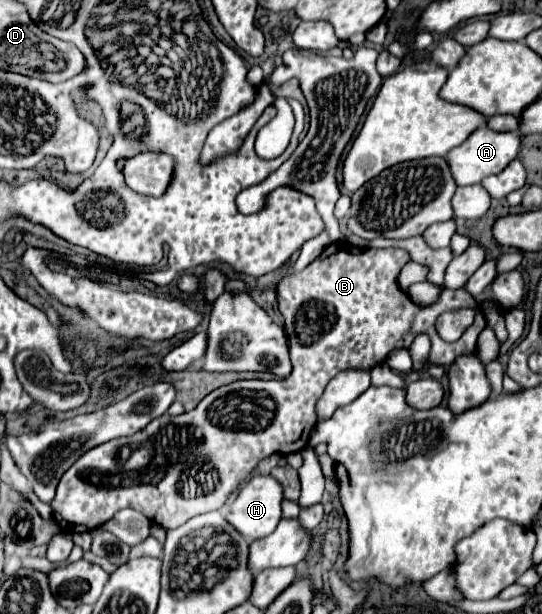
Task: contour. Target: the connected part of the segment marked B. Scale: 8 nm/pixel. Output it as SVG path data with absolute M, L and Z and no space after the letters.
M333 243L303 271L283 277L277 283L277 301L279 301L279 311L285 317L285 333L289 339L289 353L293 361L291 375L283 381L235 381L223 385L211 391L195 409L179 417L165 415L161 417L161 421L165 423L151 423L149 429L141 429L141 433L135 433L133 437L121 437L117 441L109 441L89 449L85 455L81 455L79 461L73 463L73 467L67 473L63 473L57 485L57 493L51 501L53 519L59 523L61 531L65 533L91 531L109 521L117 511L125 507L141 511L147 519L159 523L165 529L175 529L193 515L219 509L229 499L229 495L239 487L239 483L251 475L251 471L257 467L261 459L273 453L287 455L307 447L309 435L317 425L315 405L323 395L327 383L335 377L335 373L347 367L371 369L383 363L395 347L409 349L417 333L427 333L431 337L429 363L451 365L457 357L471 355L475 351L477 335L487 325L481 313L477 313L475 323L467 327L465 333L455 343L447 343L439 337L435 321L445 311L477 307L477 301L473 297L465 297L465 293L443 289L441 301L437 305L431 305L429 309L417 309L417 305L413 305L413 301L409 301L409 297L397 285L397 273L407 261L409 255L403 249L371 249L371 247L361 249L351 243Z

